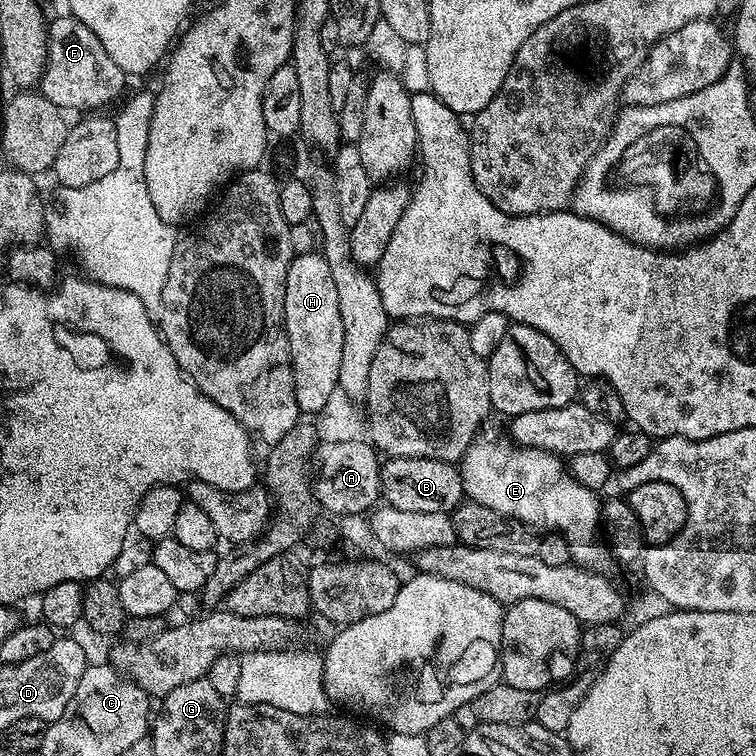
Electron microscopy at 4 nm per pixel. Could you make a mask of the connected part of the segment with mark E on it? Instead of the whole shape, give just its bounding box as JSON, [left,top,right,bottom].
[459,426,614,573]

